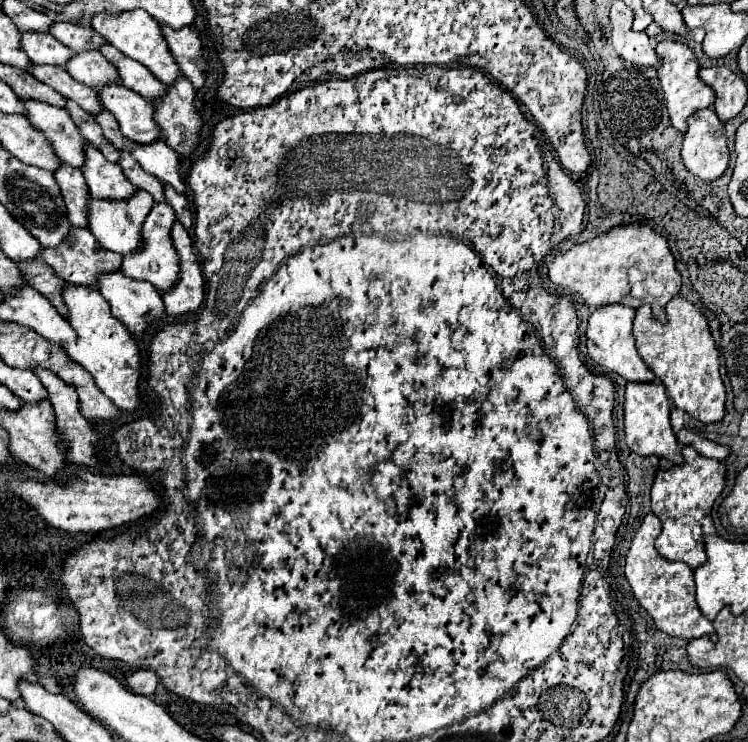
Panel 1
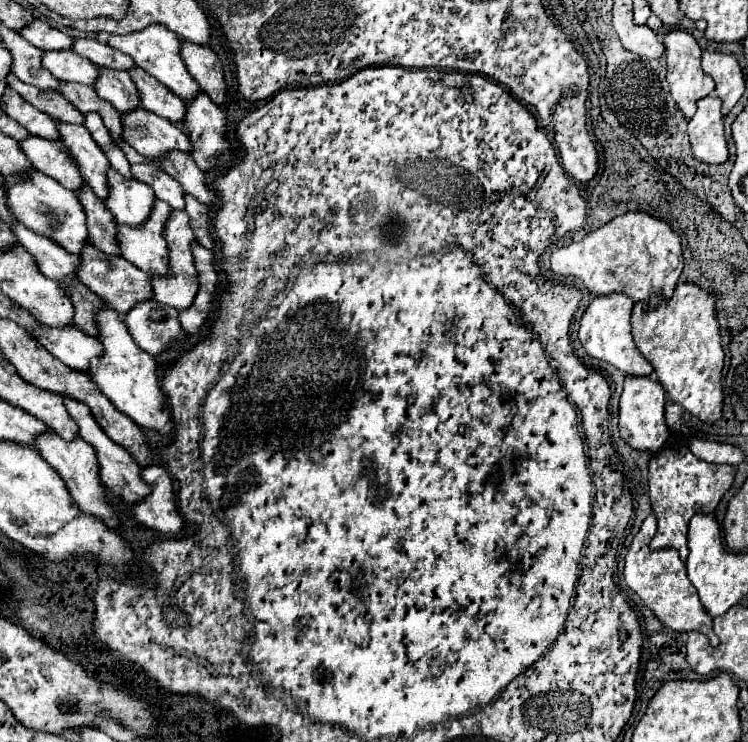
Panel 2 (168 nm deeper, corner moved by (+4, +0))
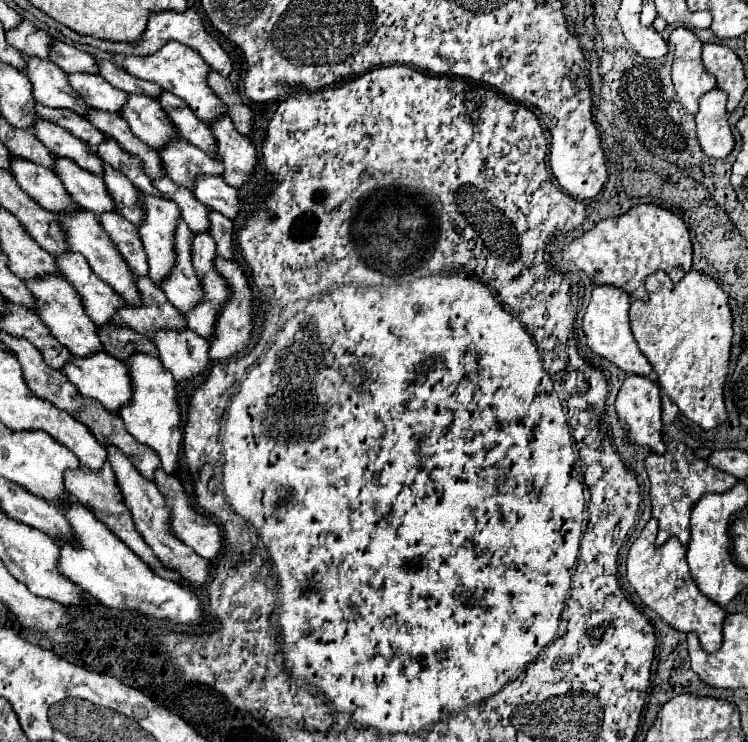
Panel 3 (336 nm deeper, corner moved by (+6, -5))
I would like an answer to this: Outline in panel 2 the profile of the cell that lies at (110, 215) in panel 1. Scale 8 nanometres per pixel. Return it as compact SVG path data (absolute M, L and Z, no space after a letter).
M156 200L150 222L134 230L134 226L118 226L118 244L122 256L130 260L134 266L144 270L150 276L166 276L168 274L168 246L164 240L164 226L172 214L172 208Z

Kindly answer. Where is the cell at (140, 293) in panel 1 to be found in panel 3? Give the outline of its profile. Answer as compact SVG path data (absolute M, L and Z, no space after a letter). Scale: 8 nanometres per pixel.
M160 329L152 335L152 343L158 349L160 363L176 381L196 377L208 367L208 341L190 329Z

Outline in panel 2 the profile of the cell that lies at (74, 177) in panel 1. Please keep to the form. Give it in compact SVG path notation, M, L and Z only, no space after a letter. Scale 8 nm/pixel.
M84 186L78 190L78 198L86 210L88 216L88 232L90 232L90 242L102 250L104 254L120 256L120 248L116 242L118 234L118 222L114 214L104 206L104 202L90 190L90 186Z

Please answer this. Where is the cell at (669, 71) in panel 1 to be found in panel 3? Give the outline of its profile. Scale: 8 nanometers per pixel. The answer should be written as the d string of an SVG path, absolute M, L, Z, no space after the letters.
M676 27L670 33L668 43L674 49L672 83L674 83L678 101L688 113L696 115L698 99L716 87L716 79L710 73L706 73L704 67L700 65L702 43L690 29Z

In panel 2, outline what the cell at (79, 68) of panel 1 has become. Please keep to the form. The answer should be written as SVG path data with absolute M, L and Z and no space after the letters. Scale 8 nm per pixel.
M98 68L102 78L98 78L98 86L94 90L100 98L108 100L120 114L128 114L130 110L140 108L138 88L132 82L130 74L124 70L102 70Z

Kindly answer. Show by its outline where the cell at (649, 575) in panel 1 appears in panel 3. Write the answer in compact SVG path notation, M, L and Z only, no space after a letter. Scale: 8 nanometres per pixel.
M650 519L628 553L630 585L634 587L638 597L650 609L654 609L670 627L682 633L694 631L700 637L700 645L706 653L718 651L722 645L722 621L726 617L726 611L698 591L688 571L686 547L676 537L668 539L662 547L654 547L654 539L656 539L656 519Z

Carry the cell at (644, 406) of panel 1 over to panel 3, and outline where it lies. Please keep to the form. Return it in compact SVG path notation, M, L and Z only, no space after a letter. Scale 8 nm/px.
M628 375L620 387L616 397L616 413L622 429L628 433L630 441L636 445L650 447L654 453L664 453L666 447L662 443L662 421L660 421L660 387L648 377Z

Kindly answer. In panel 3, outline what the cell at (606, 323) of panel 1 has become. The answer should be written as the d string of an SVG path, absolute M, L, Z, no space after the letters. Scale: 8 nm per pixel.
M612 285L594 287L592 299L590 299L590 305L586 307L584 323L582 323L582 329L586 335L586 345L590 347L592 353L612 361L628 375L646 377L646 375L650 375L652 367L650 367L648 359L640 353L640 349L632 337L630 323L628 323L628 307L630 307L630 297L622 289L612 287Z

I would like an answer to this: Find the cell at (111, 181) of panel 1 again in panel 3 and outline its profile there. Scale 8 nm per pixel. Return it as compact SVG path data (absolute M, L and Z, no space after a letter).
M138 193L138 201L144 209L144 221L138 225L138 235L148 255L148 275L158 285L174 265L172 239L180 209L170 199L144 193Z

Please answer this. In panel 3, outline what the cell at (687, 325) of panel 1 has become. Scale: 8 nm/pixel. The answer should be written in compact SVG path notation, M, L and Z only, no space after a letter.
M662 271L652 273L648 277L648 301L634 301L630 305L630 325L632 335L640 347L640 351L650 361L652 369L658 375L658 385L666 391L666 395L680 407L680 411L702 429L714 429L726 421L726 407L722 399L724 381L728 375L730 363L730 347L732 347L732 313L728 305L728 295L722 287L708 275L698 271L690 271L684 279L672 285L670 277Z

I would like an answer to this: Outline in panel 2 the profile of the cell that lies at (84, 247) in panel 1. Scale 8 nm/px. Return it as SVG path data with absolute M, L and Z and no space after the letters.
M86 246L80 256L82 256L82 266L78 270L80 282L84 282L94 294L98 294L104 302L110 304L110 308L118 310L120 314L126 314L136 304L154 298L150 276L142 274L142 270L138 270L132 262L128 262L128 260L124 260L120 256L102 254L94 246Z

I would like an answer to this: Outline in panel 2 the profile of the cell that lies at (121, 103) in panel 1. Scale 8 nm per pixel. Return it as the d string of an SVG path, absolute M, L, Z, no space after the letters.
M144 108L124 114L124 142L130 144L138 154L154 162L162 162L172 150L190 154L192 142L182 126L168 122L166 118L148 112Z

